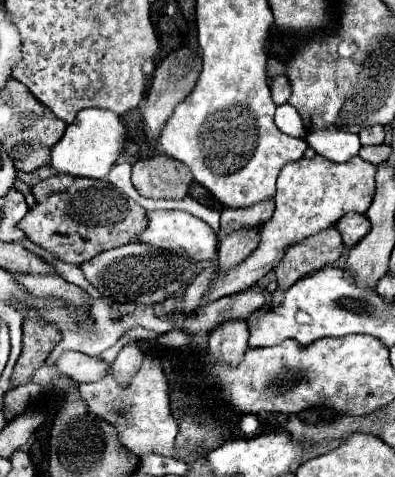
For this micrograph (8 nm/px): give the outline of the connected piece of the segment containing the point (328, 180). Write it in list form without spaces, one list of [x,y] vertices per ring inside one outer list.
[[[322,155],[302,157],[300,161],[286,163],[278,175],[278,191],[276,191],[276,211],[268,223],[262,225],[262,241],[258,249],[238,263],[234,269],[226,273],[218,273],[210,283],[206,293],[206,301],[216,301],[226,295],[234,295],[256,285],[276,263],[282,259],[284,251],[310,235],[334,225],[340,217],[350,211],[366,213],[374,199],[374,175],[376,167],[362,157],[352,157],[346,163],[330,161]]]

